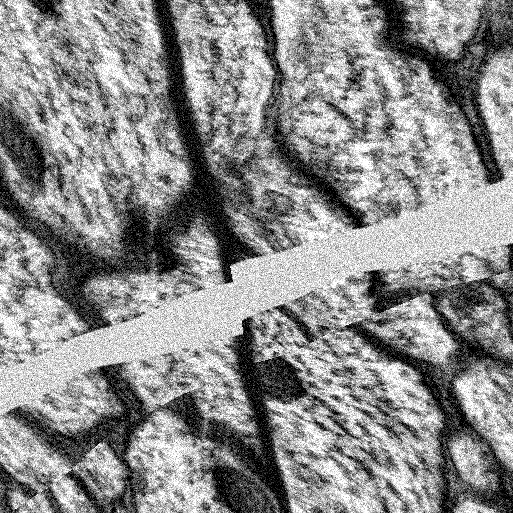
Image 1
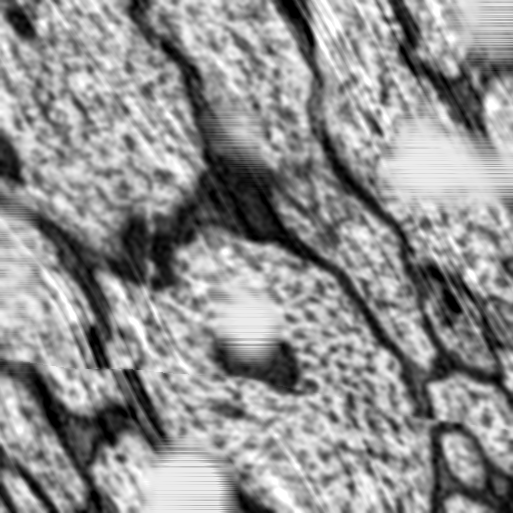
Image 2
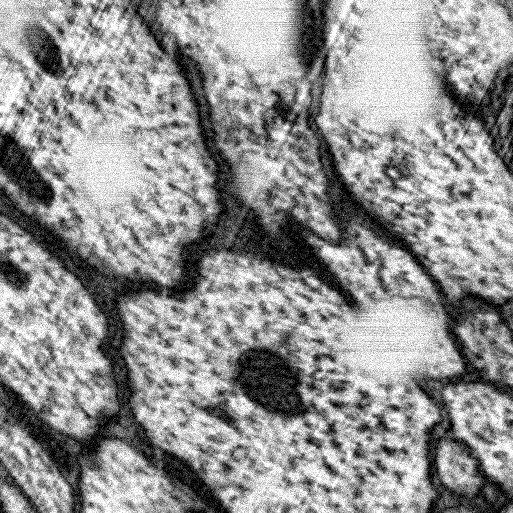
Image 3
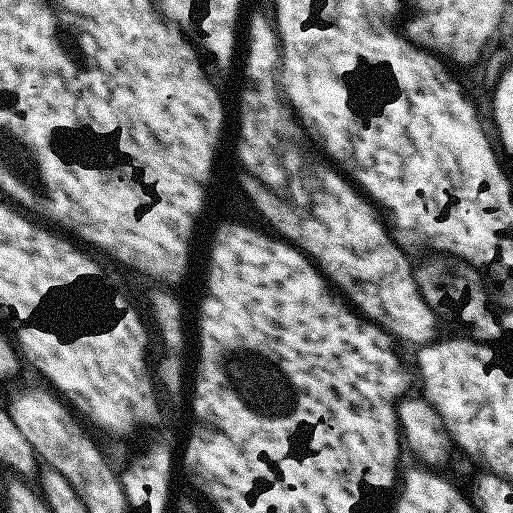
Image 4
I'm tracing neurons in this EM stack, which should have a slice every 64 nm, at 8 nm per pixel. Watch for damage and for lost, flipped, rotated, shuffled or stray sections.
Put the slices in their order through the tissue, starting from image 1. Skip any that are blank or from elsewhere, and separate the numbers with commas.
1, 2, 4, 3

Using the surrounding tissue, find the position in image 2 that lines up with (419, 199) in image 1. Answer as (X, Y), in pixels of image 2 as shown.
(445, 216)

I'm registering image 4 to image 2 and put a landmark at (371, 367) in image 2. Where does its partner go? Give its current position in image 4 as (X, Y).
(353, 348)

